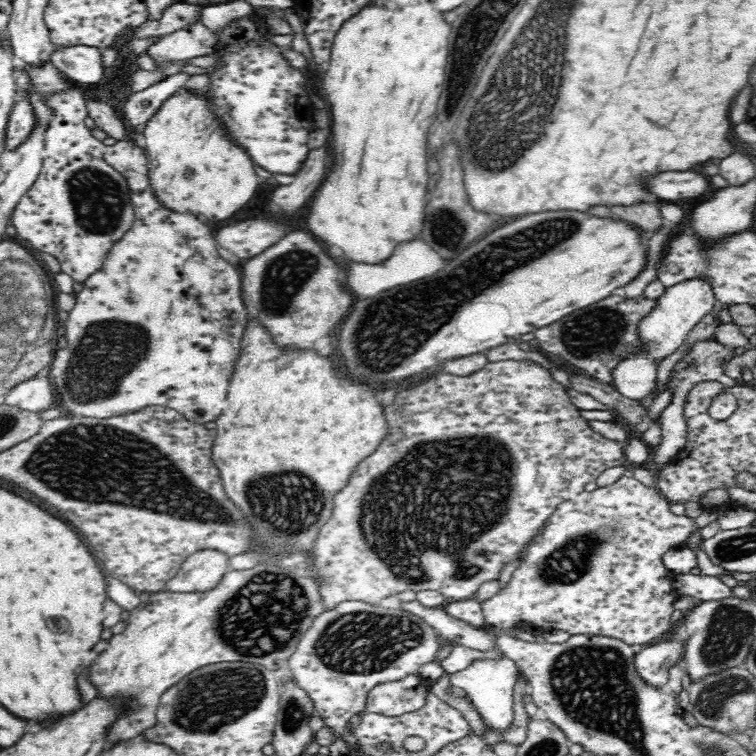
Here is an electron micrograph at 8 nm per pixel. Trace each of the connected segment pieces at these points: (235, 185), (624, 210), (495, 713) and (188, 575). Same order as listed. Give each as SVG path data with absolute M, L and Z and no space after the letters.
M185 88L176 91L150 117L141 134L146 139L147 149L154 162L153 171L150 172L154 194L166 207L198 215L206 223L230 218L232 212L238 212L248 198L254 196L258 182L262 182L248 152L236 140L232 140L226 123L214 113L214 99L210 99L208 94L197 94Z
M638 202L638 204L608 204L610 212L624 218L626 222L632 222L640 226L642 230L650 232L662 225L664 220L660 216L660 210L652 202Z
M478 657L464 670L449 676L451 685L464 690L465 697L478 711L480 718L485 722L492 733L508 733L510 724L514 720L514 686L520 678L521 672L517 664L505 658Z
M205 548L190 555L178 574L166 581L164 590L170 592L203 591L218 584L224 572L228 572L230 556L218 549Z

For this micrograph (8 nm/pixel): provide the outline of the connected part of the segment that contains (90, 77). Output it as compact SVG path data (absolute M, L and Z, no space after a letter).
M92 46L59 48L49 60L68 79L83 87L98 84L106 74L104 54Z

